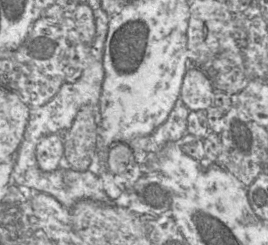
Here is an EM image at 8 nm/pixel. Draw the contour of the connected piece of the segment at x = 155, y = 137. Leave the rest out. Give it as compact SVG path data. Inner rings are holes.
M178 98L167 119L146 137L138 137L127 144L132 150L158 152L168 143L179 143L187 134L188 108Z

